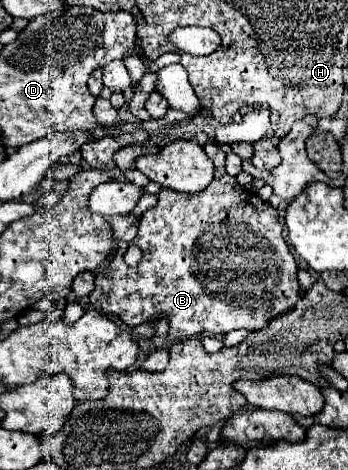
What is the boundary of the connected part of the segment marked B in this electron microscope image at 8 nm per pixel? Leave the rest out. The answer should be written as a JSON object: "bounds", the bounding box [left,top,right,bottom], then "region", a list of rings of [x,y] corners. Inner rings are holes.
{"bounds":[88,142,302,340],"region":[[[208,142],[204,150],[216,166],[216,176],[210,186],[204,192],[188,196],[162,190],[158,194],[158,206],[142,214],[138,234],[132,240],[142,250],[140,262],[136,266],[128,266],[124,262],[128,244],[118,242],[118,250],[108,264],[108,270],[104,268],[96,274],[96,288],[88,296],[90,304],[104,314],[110,312],[118,316],[130,328],[148,322],[154,314],[158,314],[160,318],[170,318],[172,340],[184,340],[202,332],[226,334],[238,328],[256,332],[266,328],[272,318],[292,310],[302,298],[296,278],[298,266],[282,236],[278,210],[264,202],[258,194],[242,188],[236,178],[224,170],[226,152],[216,142]]]}

